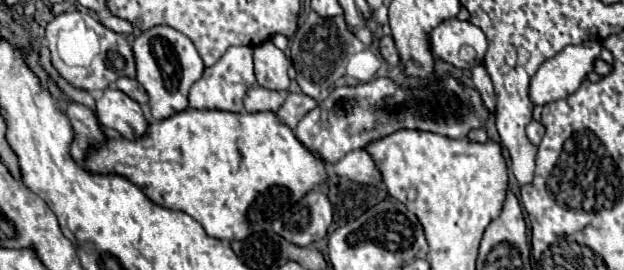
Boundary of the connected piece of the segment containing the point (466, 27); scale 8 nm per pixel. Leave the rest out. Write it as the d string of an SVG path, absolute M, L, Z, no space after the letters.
M448 19L440 23L436 29L430 31L430 51L434 57L458 67L458 69L470 69L472 65L464 59L460 59L460 49L468 45L476 51L474 63L482 63L486 53L486 35L468 21Z

